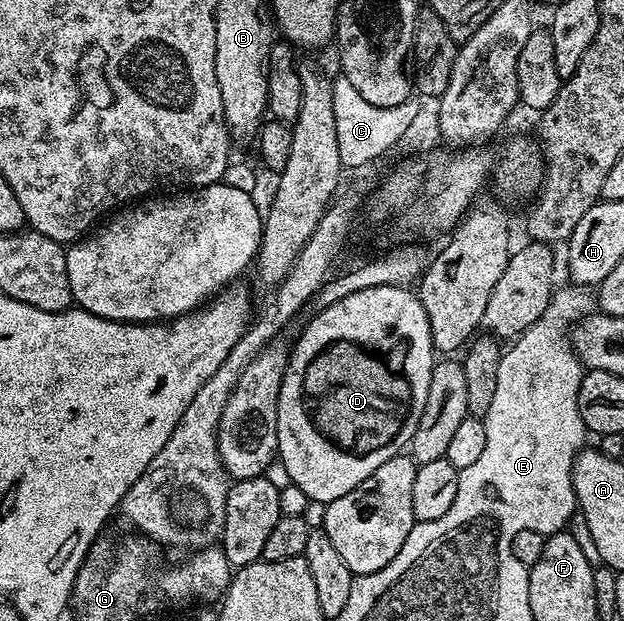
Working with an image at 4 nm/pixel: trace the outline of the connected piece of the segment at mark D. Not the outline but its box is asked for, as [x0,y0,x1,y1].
[277,286,435,505]

